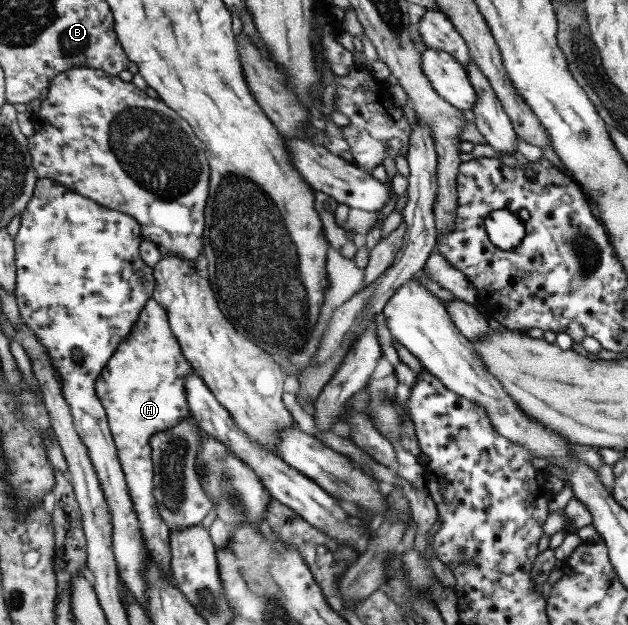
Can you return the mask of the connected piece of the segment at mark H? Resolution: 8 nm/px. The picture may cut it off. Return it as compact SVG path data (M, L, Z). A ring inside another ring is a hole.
M150 298L94 382L94 391L105 411L132 509L137 515L141 538L146 544L150 560L164 574L171 573L169 529L158 515L152 497L153 471L148 438L158 431L174 427L188 417L184 380L192 372L170 331L164 308Z

